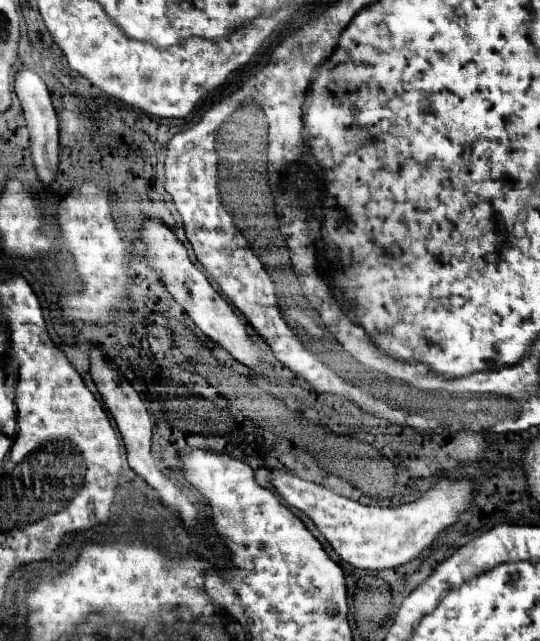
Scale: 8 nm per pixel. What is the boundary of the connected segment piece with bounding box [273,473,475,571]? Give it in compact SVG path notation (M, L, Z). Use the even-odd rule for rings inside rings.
M293 473L273 475L273 485L287 505L303 511L315 523L315 527L329 541L329 545L341 557L341 561L367 571L399 567L417 559L425 549L429 549L435 543L437 535L443 529L457 523L461 513L465 513L473 505L475 491L473 481L467 477L445 477L439 479L423 497L411 503L397 507L379 507L351 501Z

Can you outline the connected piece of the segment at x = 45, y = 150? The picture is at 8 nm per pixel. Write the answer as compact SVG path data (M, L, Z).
M21 69L15 79L15 93L21 101L21 107L27 119L27 129L31 135L31 159L33 159L37 177L43 185L51 185L59 173L59 119L51 105L49 89L39 75L35 75L29 69Z

